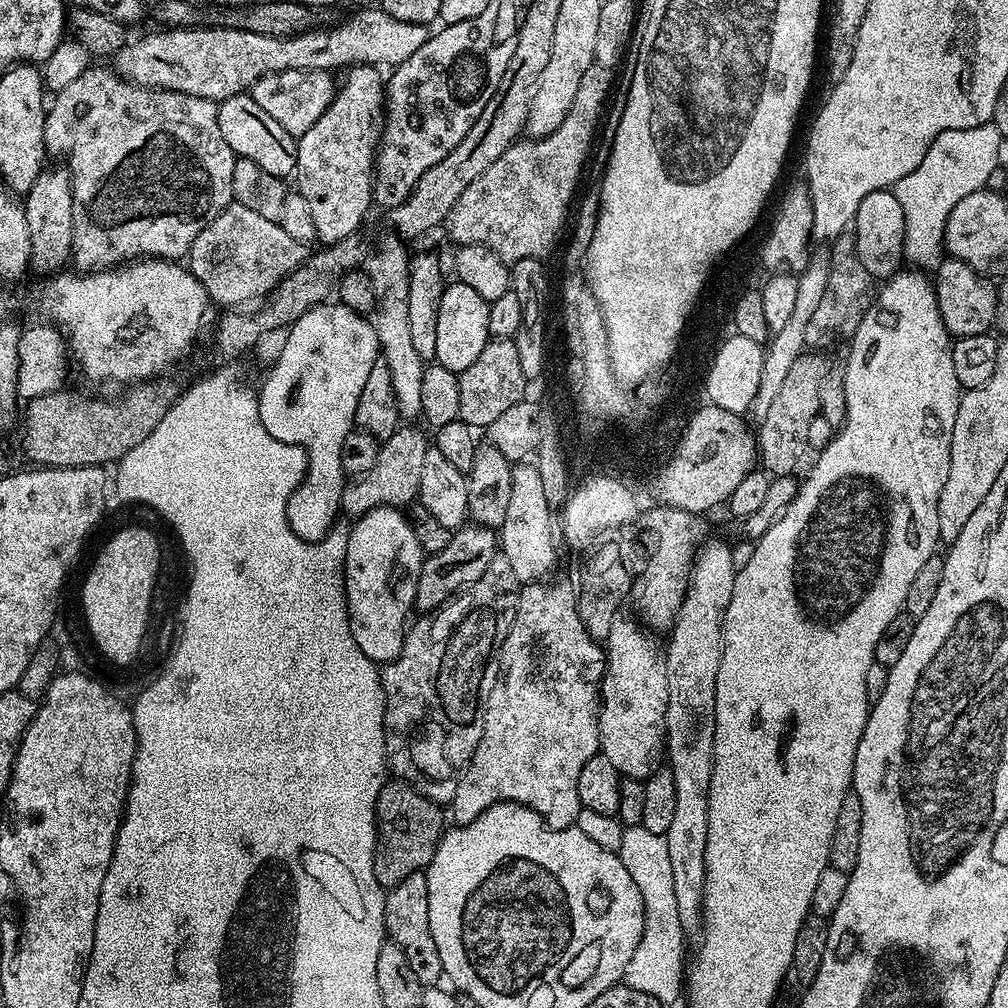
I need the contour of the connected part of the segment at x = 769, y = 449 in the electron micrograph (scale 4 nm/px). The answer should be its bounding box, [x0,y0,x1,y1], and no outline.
[758,354,830,477]

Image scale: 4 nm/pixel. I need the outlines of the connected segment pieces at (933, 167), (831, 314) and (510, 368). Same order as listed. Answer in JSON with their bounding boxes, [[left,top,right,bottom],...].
[[894,122,1002,270],[806,230,878,350],[458,339,526,430]]

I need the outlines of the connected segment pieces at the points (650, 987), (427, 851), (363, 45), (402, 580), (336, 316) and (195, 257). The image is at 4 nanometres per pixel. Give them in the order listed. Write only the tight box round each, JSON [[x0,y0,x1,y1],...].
[[619,824,686,1006],[374,779,445,888],[114,6,430,102],[344,508,426,666],[258,302,380,474],[186,202,305,306]]

